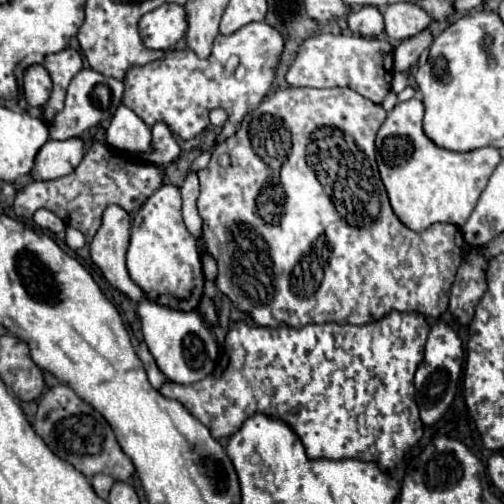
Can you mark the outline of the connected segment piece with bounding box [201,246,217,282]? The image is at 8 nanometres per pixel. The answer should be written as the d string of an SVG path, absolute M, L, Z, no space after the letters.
M203 246L201 256L203 256L203 272L205 272L205 278L211 280L211 282L215 282L215 278L217 278L217 262L211 258L211 254L207 254L205 246Z

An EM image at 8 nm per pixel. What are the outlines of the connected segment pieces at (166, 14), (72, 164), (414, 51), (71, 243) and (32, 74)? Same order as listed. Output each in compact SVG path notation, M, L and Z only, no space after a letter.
M163 4L139 20L139 34L147 48L171 50L187 30L187 12L179 4Z
M71 138L65 142L47 140L35 158L31 176L33 180L55 180L71 174L81 160L83 160L83 142L79 138Z
M429 28L415 34L409 40L403 40L393 52L395 54L395 62L393 62L395 72L407 72L419 60L421 52L431 46L431 42L433 42L433 34Z
M67 228L65 230L65 234L67 234L67 246L71 248L71 250L77 250L77 248L83 248L85 246L85 236L79 232L79 230L75 230L75 228Z
M35 64L35 66L29 66L23 74L23 94L25 94L25 100L35 106L35 108L41 108L47 100L49 100L49 94L51 94L51 78L49 78L49 72L41 66L41 64Z

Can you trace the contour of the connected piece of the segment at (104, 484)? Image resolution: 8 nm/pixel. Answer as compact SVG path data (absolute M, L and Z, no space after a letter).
M95 474L95 478L91 478L91 486L95 490L95 494L99 494L99 498L107 500L109 498L109 490L113 486L113 478L107 474Z

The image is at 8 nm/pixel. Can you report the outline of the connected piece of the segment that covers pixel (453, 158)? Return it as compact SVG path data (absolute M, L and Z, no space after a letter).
M411 98L399 102L377 134L377 164L387 188L393 212L411 230L421 232L435 222L463 226L473 212L495 166L501 162L499 148L477 148L471 152L451 152L431 142L423 128L423 102Z

